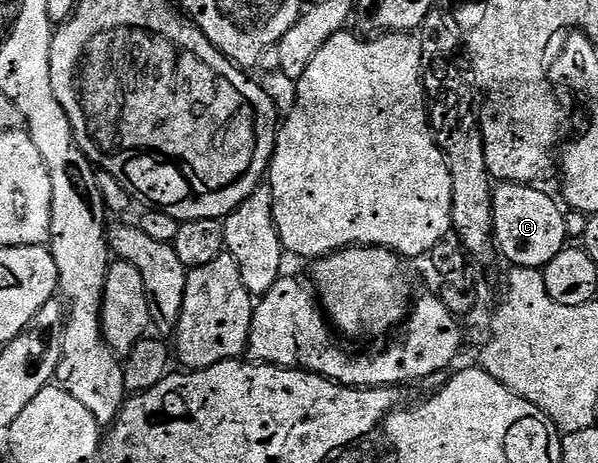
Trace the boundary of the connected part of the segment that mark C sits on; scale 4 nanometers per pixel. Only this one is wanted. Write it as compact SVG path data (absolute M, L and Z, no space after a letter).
M503 182L493 187L493 243L497 253L502 253L510 266L542 270L561 250L567 249L568 235L563 207L538 189L542 188L534 184L521 186L519 182Z

